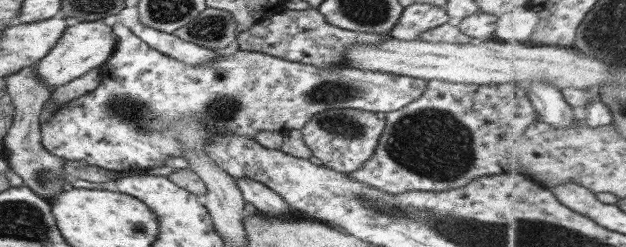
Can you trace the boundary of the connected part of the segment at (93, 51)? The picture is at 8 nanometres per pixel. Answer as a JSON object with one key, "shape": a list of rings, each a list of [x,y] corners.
{"shape":[[[101,20],[80,22],[65,28],[53,49],[35,65],[35,73],[53,90],[103,65],[112,56],[115,48],[116,37],[111,26],[105,25]]]}

